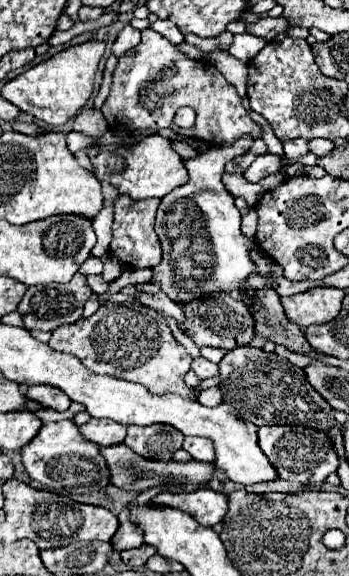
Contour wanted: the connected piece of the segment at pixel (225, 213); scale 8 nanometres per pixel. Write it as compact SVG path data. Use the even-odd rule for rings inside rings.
M245 134L233 144L213 146L185 160L189 182L161 198L155 232L163 246L163 262L153 268L151 282L159 284L161 292L181 306L183 302L191 302L191 298L203 298L203 294L233 294L233 290L239 290L243 300L255 294L255 290L245 284L255 272L255 264L251 262L255 244L241 232L241 214L221 182L225 162L247 152L253 142L255 138Z

